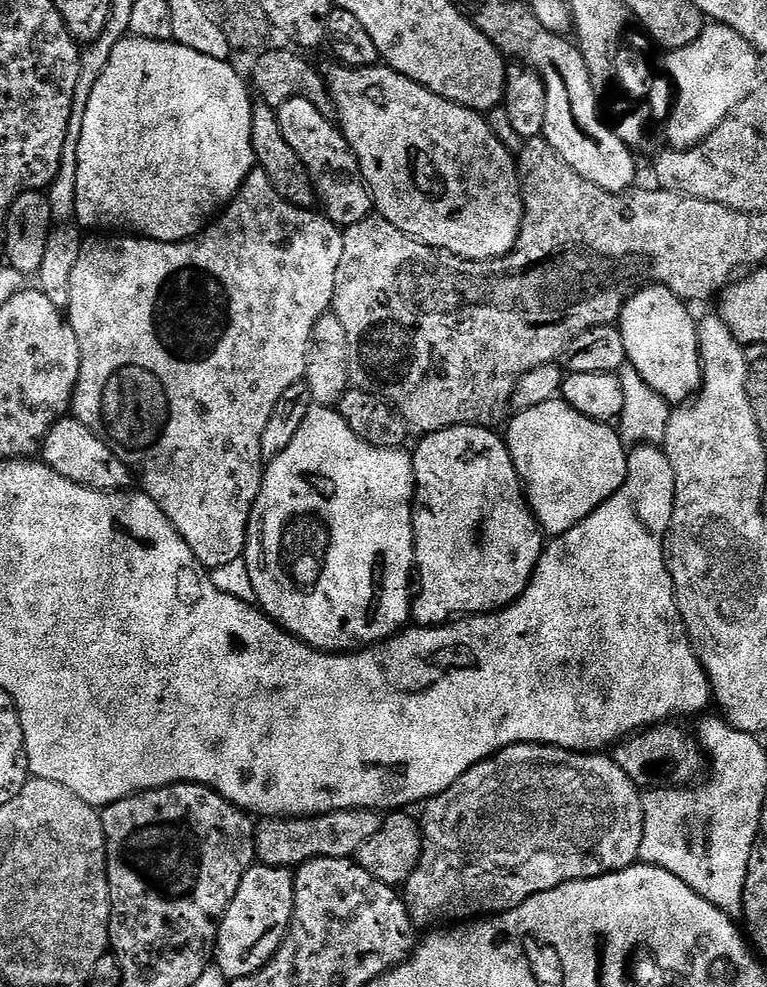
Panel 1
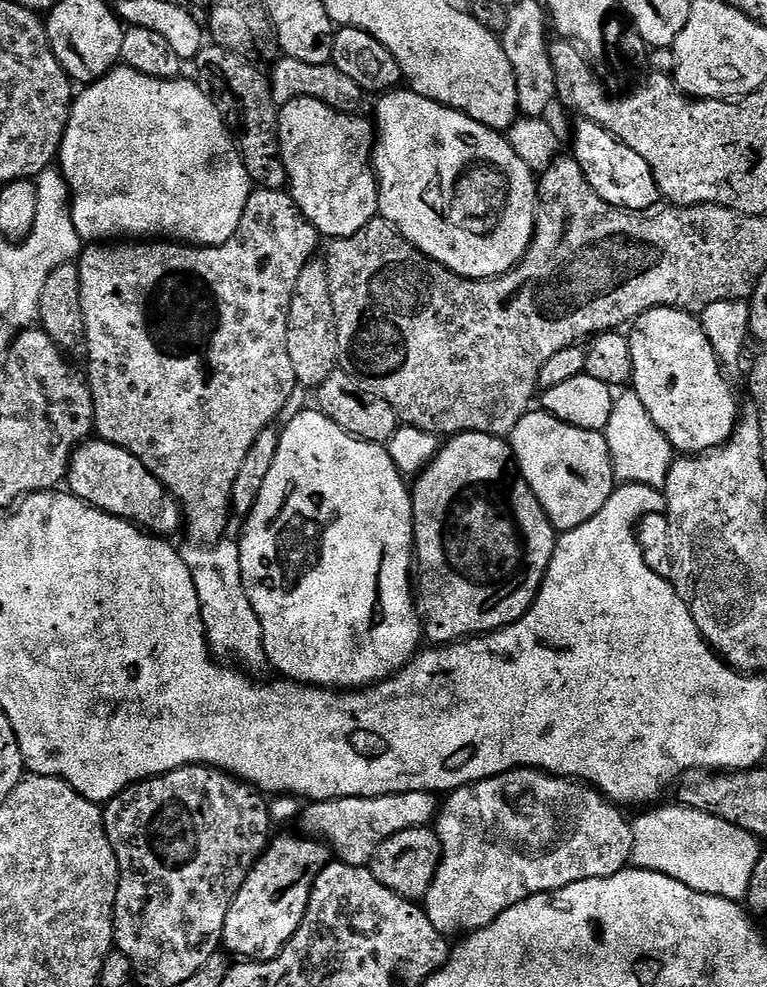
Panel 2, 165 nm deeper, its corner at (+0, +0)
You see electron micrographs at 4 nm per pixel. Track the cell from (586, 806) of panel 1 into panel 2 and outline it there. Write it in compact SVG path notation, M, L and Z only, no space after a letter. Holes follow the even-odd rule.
M515 768L513 772L503 772L497 776L479 780L476 784L467 784L464 788L458 788L445 800L448 801L445 804L443 801L434 821L434 831L440 838L440 844L444 847L444 857L440 860L440 869L436 875L436 880L432 883L432 889L428 891L422 901L422 907L427 912L430 922L434 922L436 929L445 934L477 932L480 928L490 926L490 922L494 922L503 912L510 910L510 906L514 906L531 896L543 892L553 892L559 888L570 886L574 882L613 876L621 872L623 868L629 867L634 850L634 834L630 820L627 820L620 813L623 811L613 801L609 800L599 788L575 778L554 776L552 773L538 768Z

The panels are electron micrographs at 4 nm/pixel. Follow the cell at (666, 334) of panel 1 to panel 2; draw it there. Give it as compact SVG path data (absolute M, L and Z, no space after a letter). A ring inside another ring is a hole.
M678 307L651 308L640 315L634 328L640 331L639 351L632 357L634 390L642 398L648 413L656 419L656 425L668 433L673 449L680 454L703 454L727 443L736 431L742 411L736 405L736 396L724 377L722 361L716 355L703 323L693 313L683 312Z

